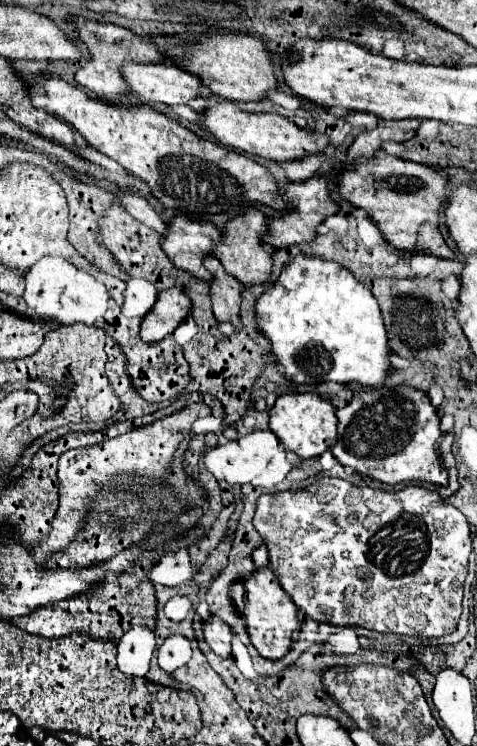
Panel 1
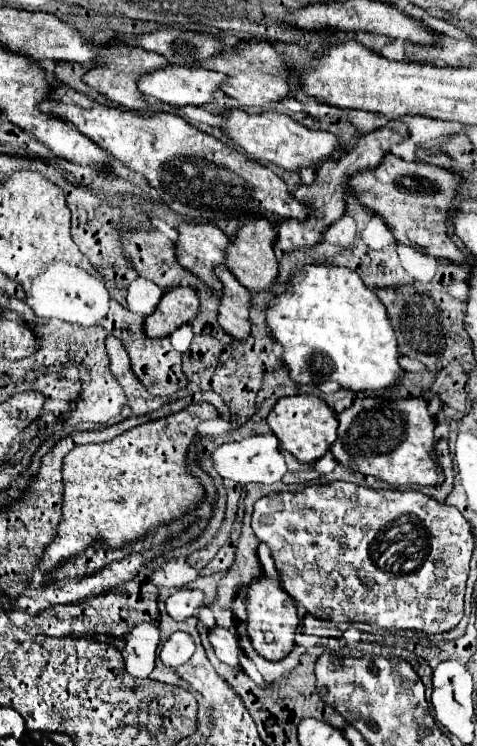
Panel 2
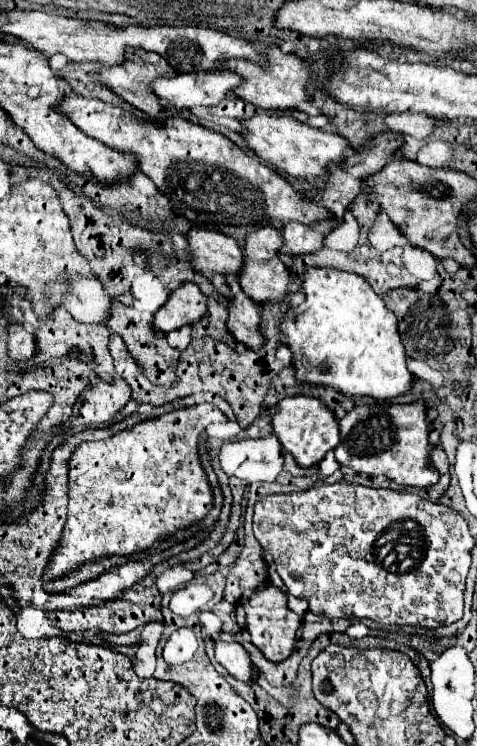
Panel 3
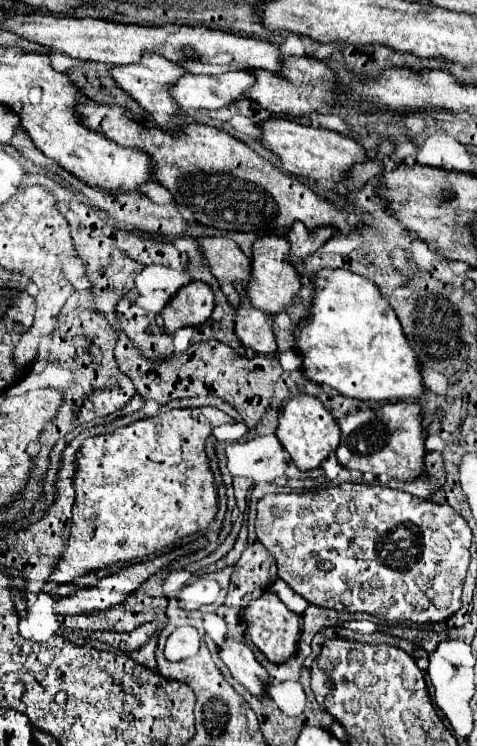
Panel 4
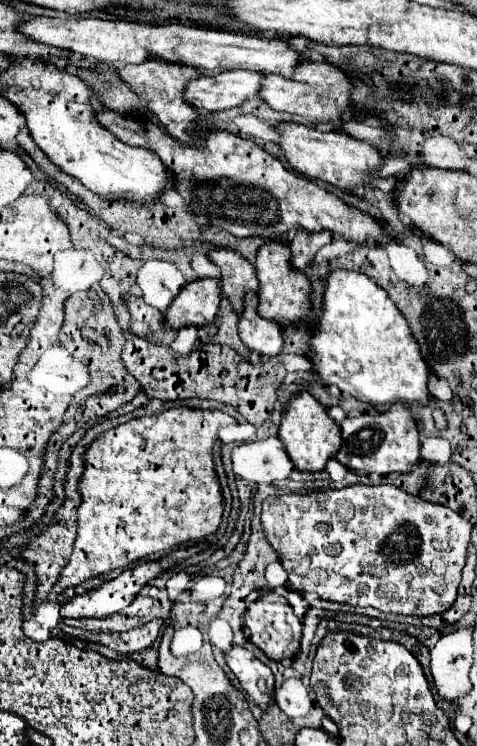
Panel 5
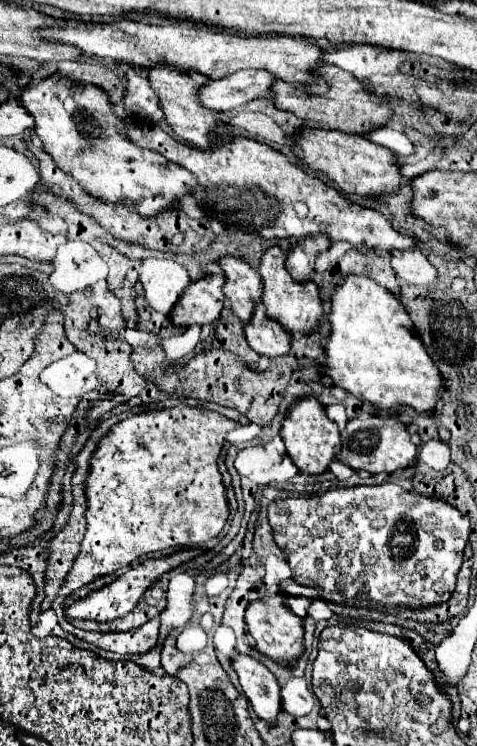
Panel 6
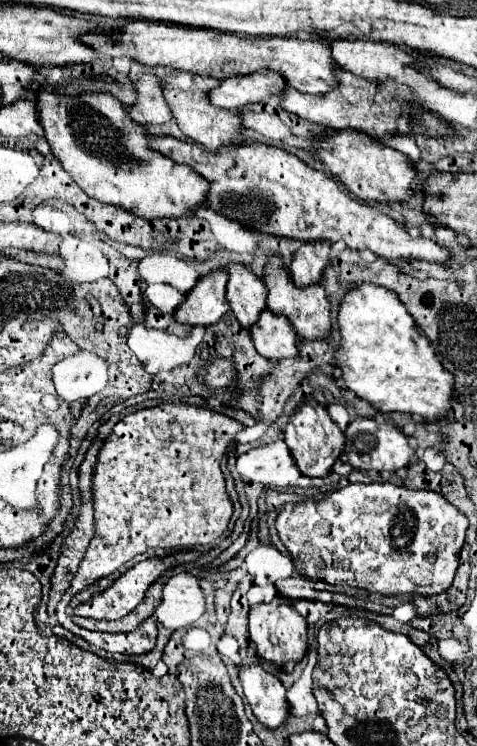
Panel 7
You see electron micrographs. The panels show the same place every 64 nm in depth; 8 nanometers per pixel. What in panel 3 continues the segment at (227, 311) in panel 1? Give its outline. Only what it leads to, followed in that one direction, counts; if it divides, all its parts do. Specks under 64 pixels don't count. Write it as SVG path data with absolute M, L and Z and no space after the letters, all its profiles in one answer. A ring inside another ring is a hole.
M228 272L228 286L232 290L232 300L228 302L228 330L230 334L246 344L248 348L260 348L264 344L258 328L258 306L250 296L246 296L238 284L238 276Z

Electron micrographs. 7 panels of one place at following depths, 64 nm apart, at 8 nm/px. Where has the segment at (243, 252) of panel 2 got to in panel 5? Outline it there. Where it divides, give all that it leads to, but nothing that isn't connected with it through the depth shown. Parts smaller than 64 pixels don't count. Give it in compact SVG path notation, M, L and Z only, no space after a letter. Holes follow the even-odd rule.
M268 242L258 248L256 254L256 274L260 280L258 288L258 312L260 316L266 316L268 320L282 322L286 326L292 326L300 322L310 312L310 282L304 272L290 268L290 248L282 242Z

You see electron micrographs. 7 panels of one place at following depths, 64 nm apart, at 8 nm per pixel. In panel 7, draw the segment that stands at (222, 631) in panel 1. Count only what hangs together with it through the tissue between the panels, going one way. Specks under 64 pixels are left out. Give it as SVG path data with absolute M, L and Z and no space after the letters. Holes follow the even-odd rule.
M242 664L238 666L238 670L244 696L250 702L254 716L266 728L278 728L290 712L286 688L282 686L282 682L258 664Z

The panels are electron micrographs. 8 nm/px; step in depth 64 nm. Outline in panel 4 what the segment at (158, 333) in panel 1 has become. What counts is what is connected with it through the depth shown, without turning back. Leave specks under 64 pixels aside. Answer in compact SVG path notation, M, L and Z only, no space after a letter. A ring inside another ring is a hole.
M190 282L160 312L166 332L204 324L214 310L214 294L204 282Z

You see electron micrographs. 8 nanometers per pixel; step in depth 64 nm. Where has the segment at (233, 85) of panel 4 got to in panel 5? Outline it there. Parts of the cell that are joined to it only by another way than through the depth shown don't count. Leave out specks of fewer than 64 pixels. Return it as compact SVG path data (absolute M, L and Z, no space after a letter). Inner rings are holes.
M232 70L216 76L198 76L184 88L184 102L204 110L220 112L226 108L240 106L248 96L258 94L262 74Z

